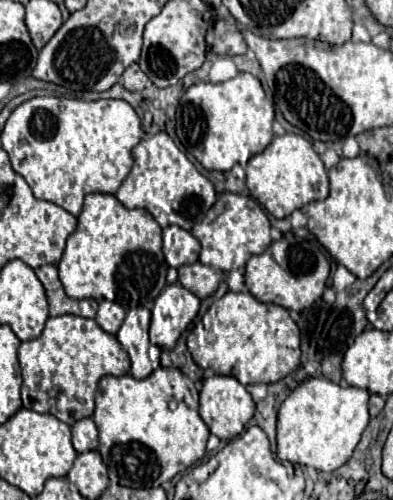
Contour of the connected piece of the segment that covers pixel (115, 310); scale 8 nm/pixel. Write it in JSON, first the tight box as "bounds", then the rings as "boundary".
{"bounds":[96,300,124,334],"boundary":[[[102,300],[98,306],[98,314],[96,314],[96,322],[100,324],[100,328],[108,334],[116,334],[116,330],[120,328],[120,322],[124,320],[124,308],[116,302],[108,302]]]}

